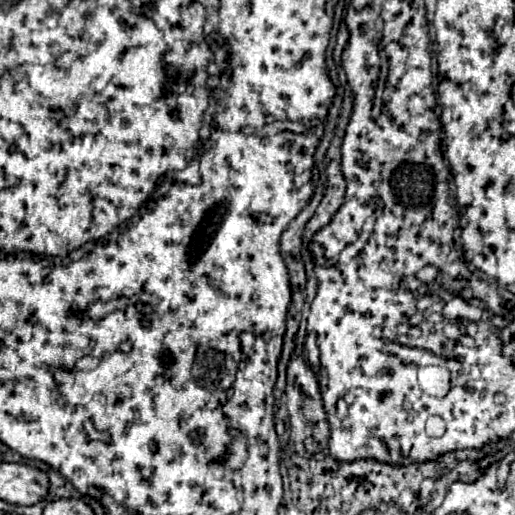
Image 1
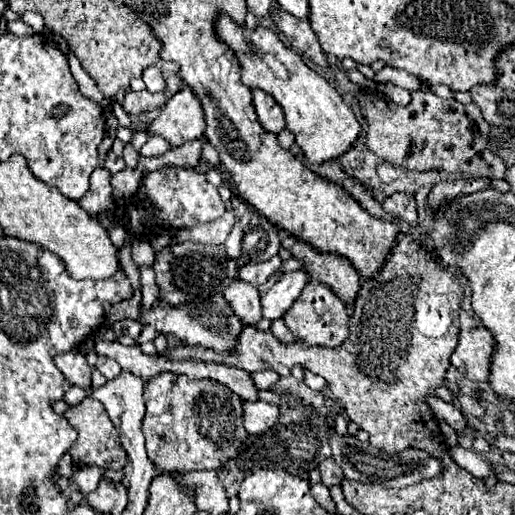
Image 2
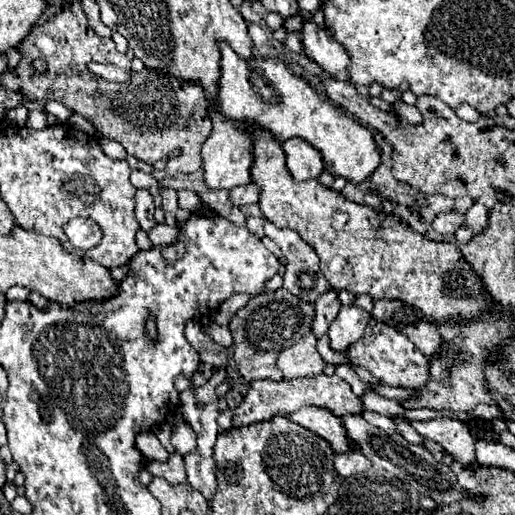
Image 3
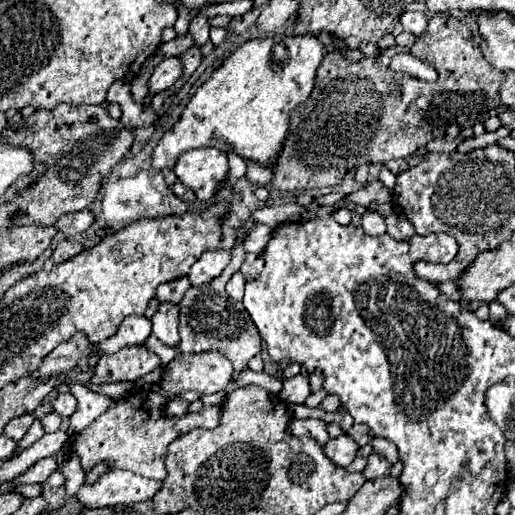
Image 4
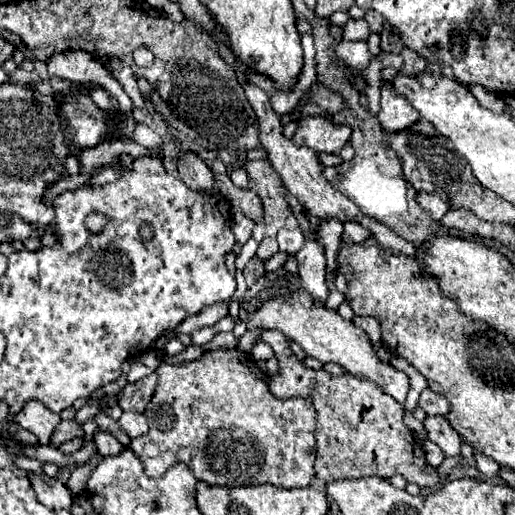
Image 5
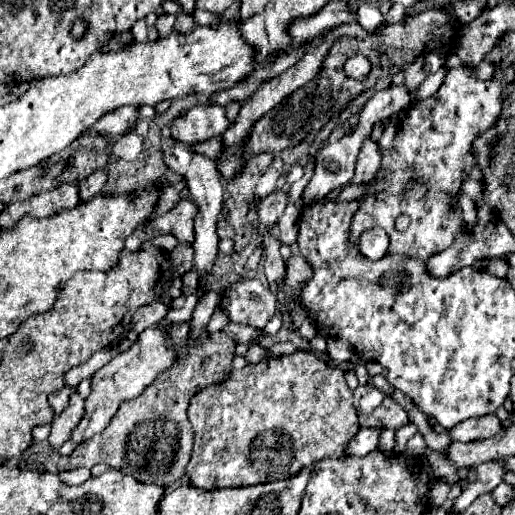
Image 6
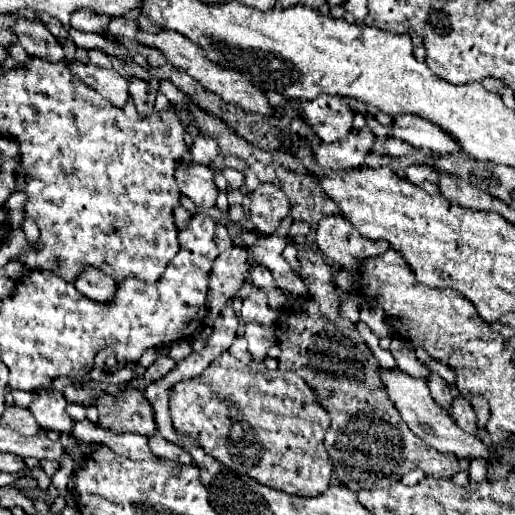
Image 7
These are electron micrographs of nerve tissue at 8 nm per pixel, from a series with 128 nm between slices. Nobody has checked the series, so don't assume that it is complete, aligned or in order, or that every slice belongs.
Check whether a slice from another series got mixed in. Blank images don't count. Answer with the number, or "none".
1

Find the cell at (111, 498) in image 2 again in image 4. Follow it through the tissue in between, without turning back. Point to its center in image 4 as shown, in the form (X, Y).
(371, 502)

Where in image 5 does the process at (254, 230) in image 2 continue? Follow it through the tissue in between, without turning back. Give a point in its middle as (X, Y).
(291, 240)

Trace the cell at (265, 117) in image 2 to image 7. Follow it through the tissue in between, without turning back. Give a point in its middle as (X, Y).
(332, 118)

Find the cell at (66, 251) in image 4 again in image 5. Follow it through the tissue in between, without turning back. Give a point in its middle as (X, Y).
(299, 169)

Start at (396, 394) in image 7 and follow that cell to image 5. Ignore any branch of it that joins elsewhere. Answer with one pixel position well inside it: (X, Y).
(277, 301)

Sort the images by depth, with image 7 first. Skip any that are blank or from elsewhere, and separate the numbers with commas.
7, 6, 5, 4, 3, 2

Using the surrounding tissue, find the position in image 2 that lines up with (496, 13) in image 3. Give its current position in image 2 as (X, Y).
(484, 0)

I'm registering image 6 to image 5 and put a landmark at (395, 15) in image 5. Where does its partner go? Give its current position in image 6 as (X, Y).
(141, 5)

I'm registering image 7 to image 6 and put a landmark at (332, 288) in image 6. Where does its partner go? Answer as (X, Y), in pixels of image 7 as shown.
(182, 288)

